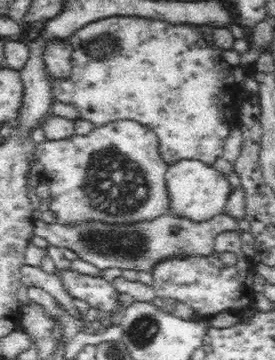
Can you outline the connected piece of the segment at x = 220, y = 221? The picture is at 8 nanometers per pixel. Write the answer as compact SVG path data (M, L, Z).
M167 214L156 219L144 219L136 223L104 223L103 221L78 221L78 223L51 224L34 220L34 234L44 238L50 245L62 249L70 249L76 257L98 269L134 269L152 273L157 263L172 259L196 256L208 257L216 253L216 236L222 232L237 231L237 220L229 214L215 215L208 221L192 222L186 218Z

